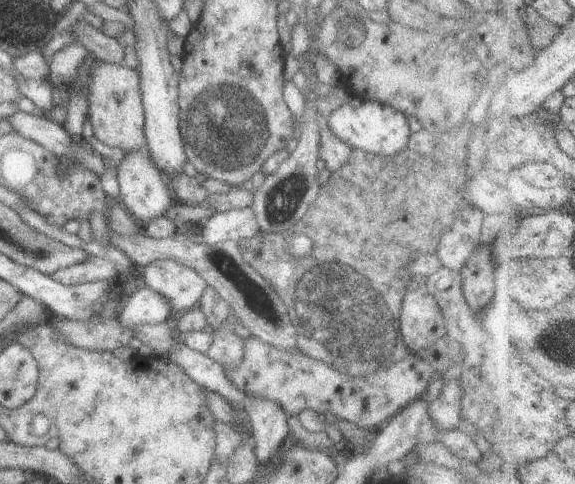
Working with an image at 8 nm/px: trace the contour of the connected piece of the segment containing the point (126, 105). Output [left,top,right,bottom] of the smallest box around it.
[86,63,145,153]

